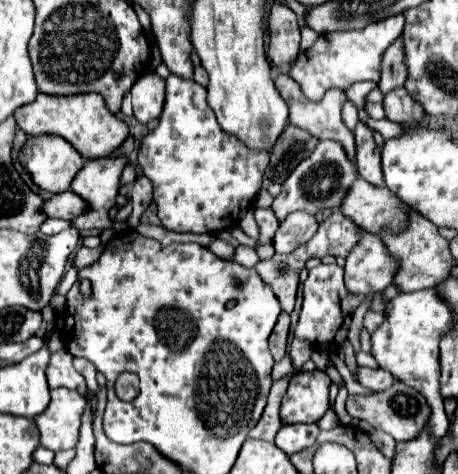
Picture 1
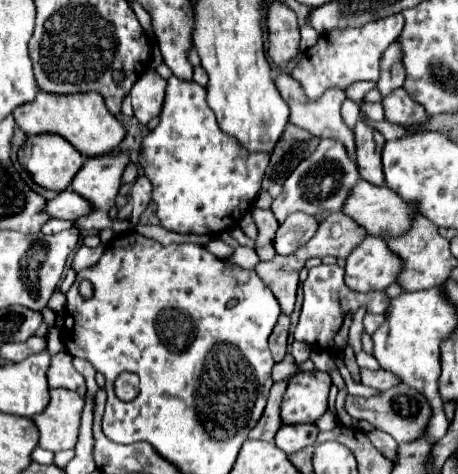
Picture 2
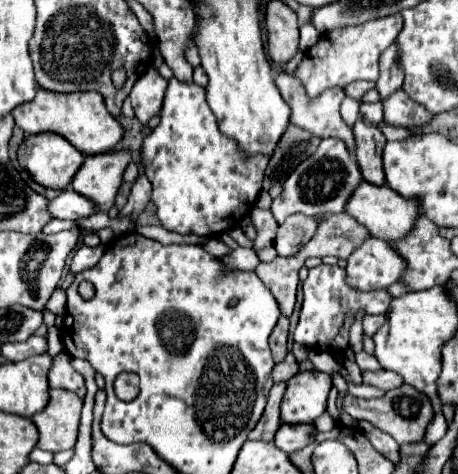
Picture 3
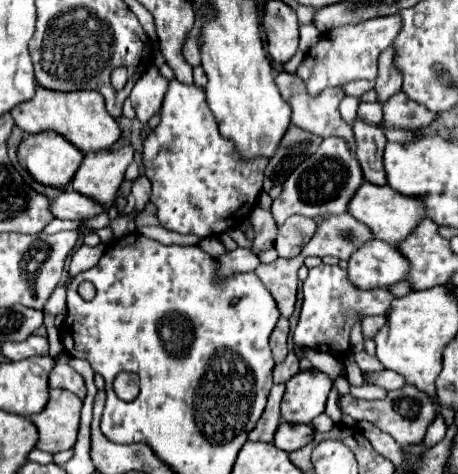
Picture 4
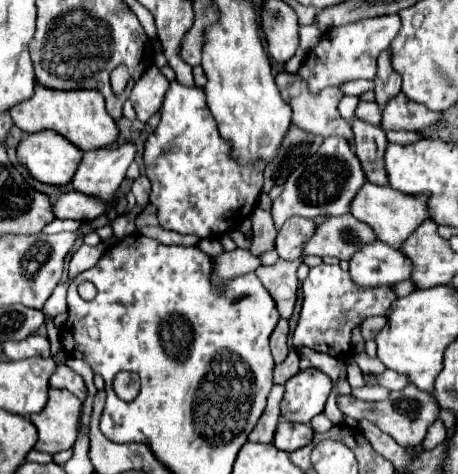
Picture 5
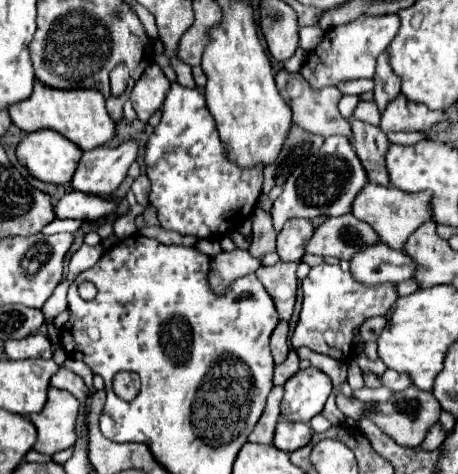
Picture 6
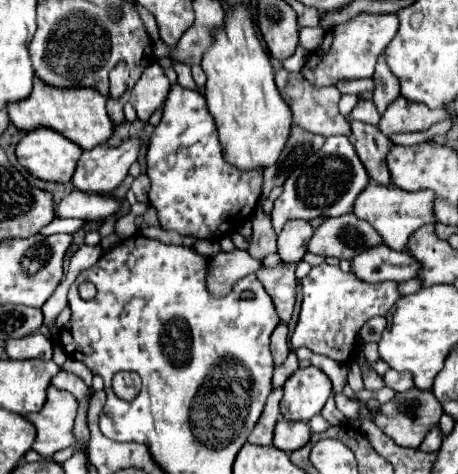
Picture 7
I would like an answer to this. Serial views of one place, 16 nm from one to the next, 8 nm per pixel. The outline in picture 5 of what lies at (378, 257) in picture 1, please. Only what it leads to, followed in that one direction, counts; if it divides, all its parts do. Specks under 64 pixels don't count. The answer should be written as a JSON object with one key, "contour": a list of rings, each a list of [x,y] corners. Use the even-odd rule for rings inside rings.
{"contour":[[[374,240],[350,258],[348,272],[354,284],[374,288],[408,280],[410,268],[412,264],[408,264],[408,258],[400,250],[394,250],[382,240]]]}

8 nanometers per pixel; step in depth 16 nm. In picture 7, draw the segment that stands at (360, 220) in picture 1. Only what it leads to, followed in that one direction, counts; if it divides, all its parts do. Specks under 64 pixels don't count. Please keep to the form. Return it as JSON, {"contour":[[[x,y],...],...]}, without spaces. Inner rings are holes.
{"contour":[[[368,184],[364,192],[358,194],[354,202],[354,214],[360,220],[368,220],[374,230],[380,234],[384,244],[388,244],[392,250],[404,250],[404,242],[408,242],[408,236],[416,232],[416,228],[436,222],[432,216],[432,192],[404,192],[392,186],[380,186],[380,184]]]}

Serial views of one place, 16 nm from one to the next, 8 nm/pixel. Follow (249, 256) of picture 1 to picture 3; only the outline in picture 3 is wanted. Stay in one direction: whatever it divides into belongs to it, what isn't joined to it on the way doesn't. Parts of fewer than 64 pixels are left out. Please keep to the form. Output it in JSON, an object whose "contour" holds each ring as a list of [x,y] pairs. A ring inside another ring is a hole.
{"contour":[[[236,248],[230,256],[220,258],[226,268],[238,268],[238,270],[254,270],[260,262],[256,252],[252,248]]]}

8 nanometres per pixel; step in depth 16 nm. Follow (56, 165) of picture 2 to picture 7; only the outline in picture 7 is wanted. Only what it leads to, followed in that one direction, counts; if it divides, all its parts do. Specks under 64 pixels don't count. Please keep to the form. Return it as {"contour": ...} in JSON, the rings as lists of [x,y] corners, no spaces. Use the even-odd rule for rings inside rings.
{"contour":[[[42,128],[40,132],[28,132],[22,136],[16,146],[16,156],[34,178],[66,184],[72,180],[82,150],[64,140],[58,132]]]}

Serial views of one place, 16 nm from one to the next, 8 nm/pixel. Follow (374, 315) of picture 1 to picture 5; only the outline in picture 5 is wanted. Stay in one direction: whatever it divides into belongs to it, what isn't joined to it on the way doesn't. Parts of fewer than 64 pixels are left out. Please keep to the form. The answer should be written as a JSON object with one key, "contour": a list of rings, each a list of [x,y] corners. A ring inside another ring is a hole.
{"contour":[[[370,316],[362,320],[362,336],[364,340],[374,340],[376,332],[380,332],[380,328],[386,324],[384,316]]]}

